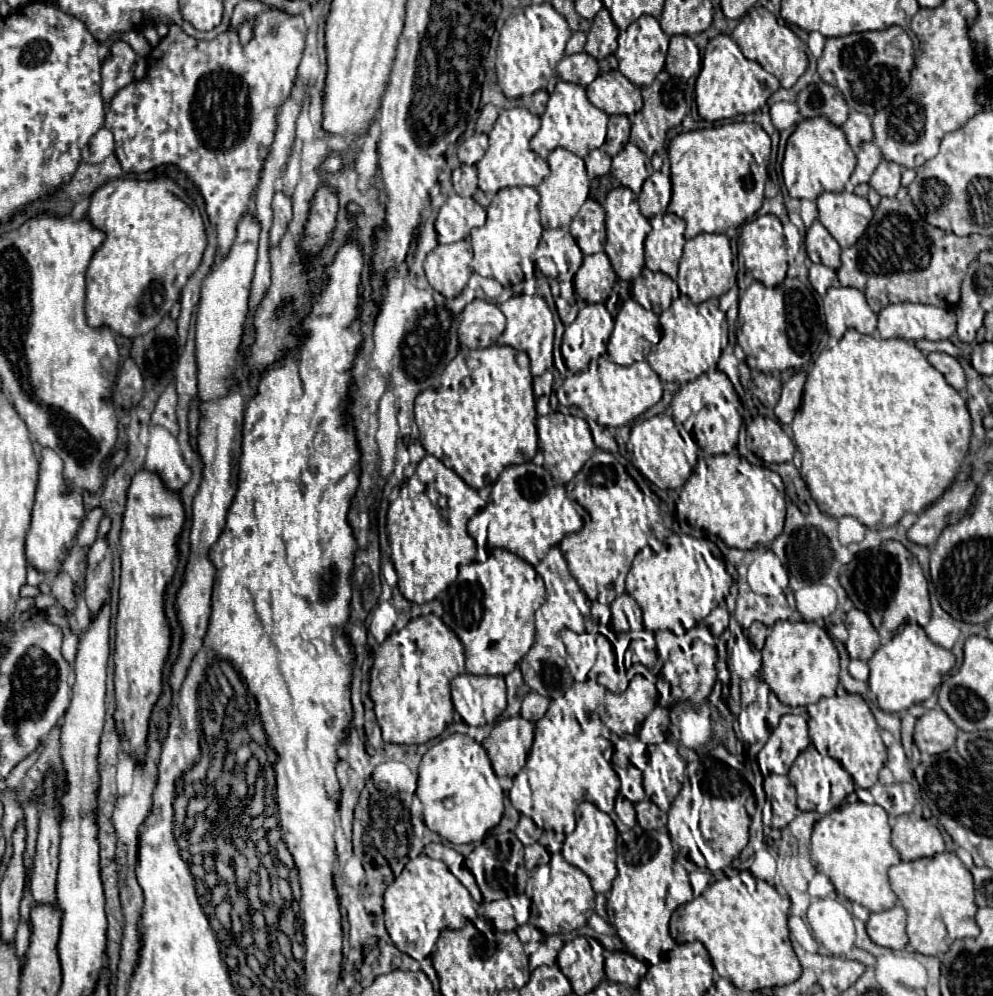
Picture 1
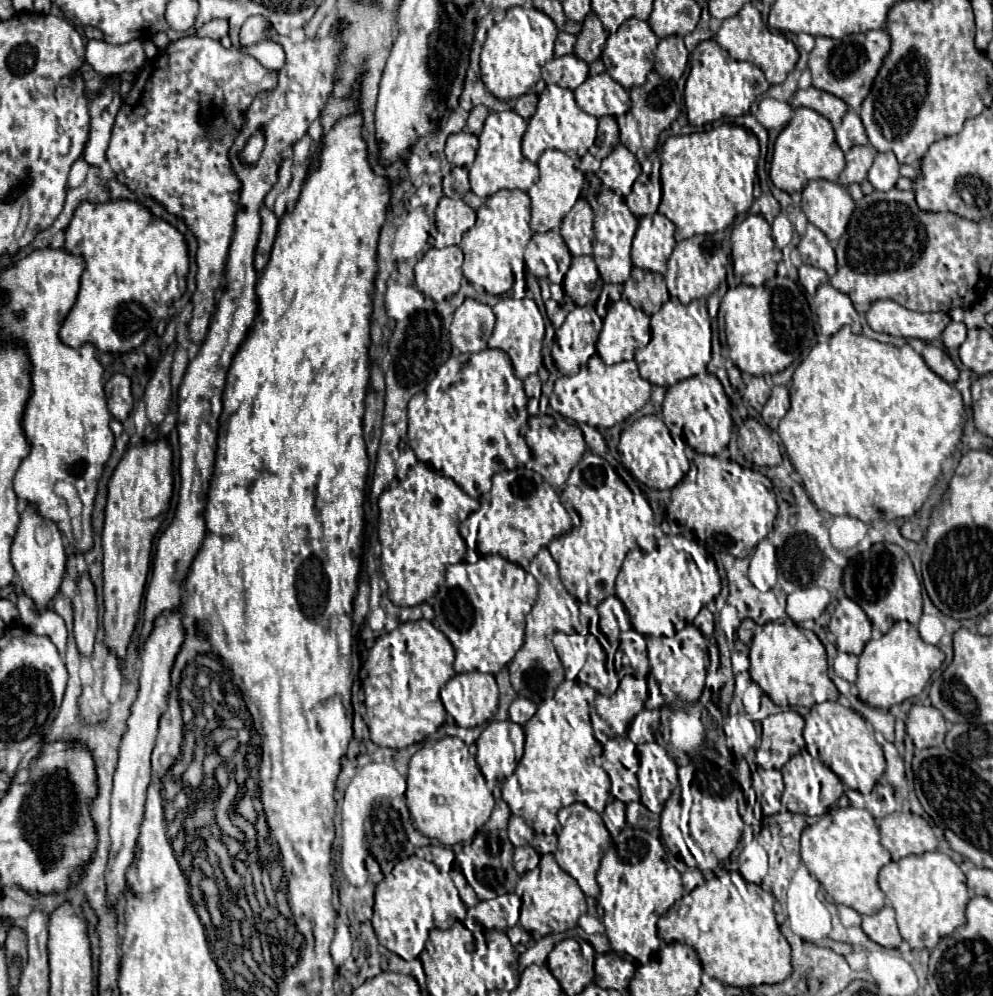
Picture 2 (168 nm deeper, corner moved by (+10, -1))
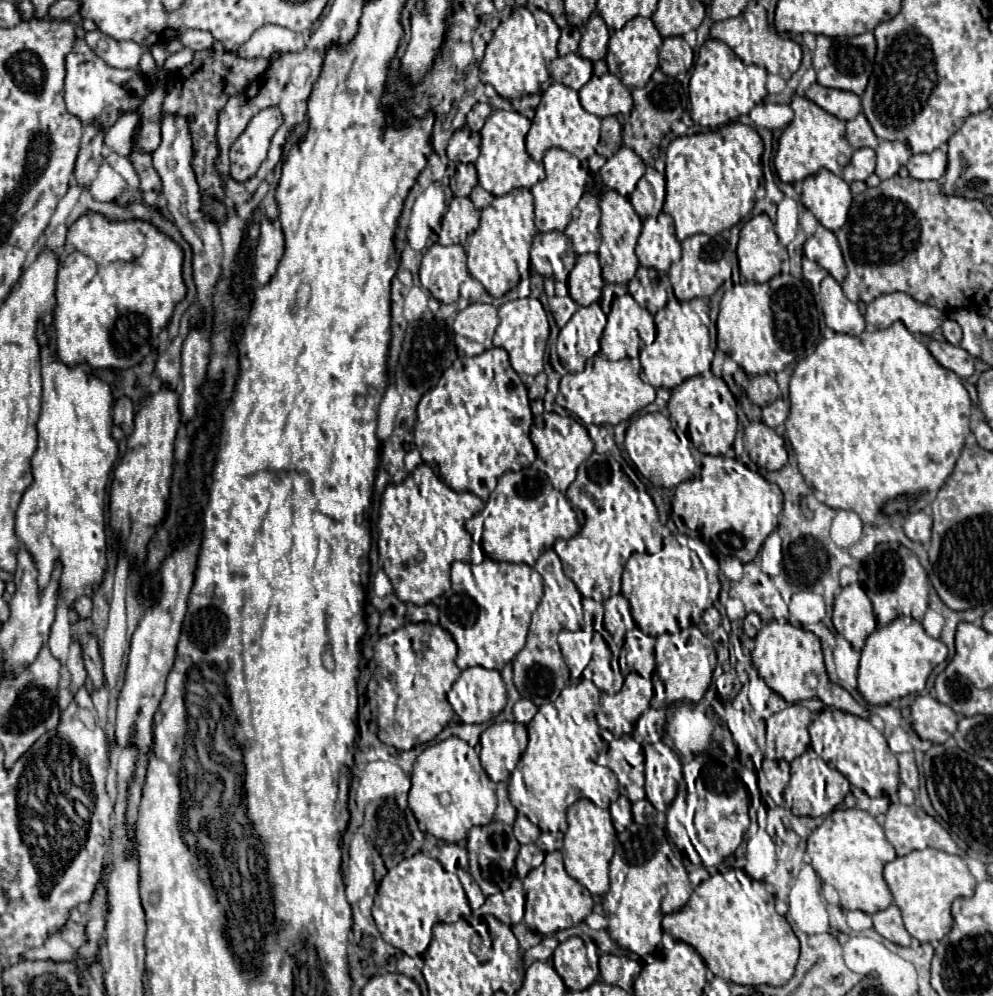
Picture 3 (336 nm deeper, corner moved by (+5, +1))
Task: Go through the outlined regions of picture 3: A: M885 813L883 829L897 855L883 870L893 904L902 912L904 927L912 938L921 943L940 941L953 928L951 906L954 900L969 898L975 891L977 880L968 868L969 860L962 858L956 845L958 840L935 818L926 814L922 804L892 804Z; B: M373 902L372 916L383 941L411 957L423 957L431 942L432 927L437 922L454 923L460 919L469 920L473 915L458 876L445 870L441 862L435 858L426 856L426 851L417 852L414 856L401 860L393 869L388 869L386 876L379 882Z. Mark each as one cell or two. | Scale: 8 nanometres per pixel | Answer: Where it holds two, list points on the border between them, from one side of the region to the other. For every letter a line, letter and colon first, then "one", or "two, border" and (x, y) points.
A: two, border (960, 854), (949, 853), (933, 847), (925, 847), (923, 849), (914, 849), (897, 857)
B: one

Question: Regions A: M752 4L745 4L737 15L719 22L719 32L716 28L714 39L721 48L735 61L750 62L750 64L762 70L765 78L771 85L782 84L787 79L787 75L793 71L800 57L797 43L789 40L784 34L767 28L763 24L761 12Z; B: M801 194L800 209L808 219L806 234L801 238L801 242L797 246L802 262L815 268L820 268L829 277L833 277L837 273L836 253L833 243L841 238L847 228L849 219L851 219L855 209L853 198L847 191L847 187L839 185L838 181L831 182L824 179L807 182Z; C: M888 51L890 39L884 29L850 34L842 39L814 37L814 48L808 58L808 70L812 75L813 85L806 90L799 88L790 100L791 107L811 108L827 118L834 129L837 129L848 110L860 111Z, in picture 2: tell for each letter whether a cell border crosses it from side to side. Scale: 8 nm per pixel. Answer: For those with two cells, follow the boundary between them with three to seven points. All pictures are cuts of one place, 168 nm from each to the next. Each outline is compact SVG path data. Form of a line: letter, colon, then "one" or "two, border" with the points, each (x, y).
A: one
B: two, border (808, 223), (813, 223), (833, 242)
C: two, border (812, 85), (836, 95), (850, 108)

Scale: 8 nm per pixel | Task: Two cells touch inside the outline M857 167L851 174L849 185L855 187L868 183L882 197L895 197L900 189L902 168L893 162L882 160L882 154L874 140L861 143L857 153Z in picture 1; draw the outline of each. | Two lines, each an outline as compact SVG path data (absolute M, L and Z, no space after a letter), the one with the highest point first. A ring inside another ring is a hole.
M874 140L861 143L861 149L857 153L857 167L851 174L849 185L855 187L871 180L877 166L882 161L882 154Z
M882 160L873 175L871 175L868 184L871 189L877 191L881 198L892 198L896 196L895 194L900 189L901 177L902 168L899 165Z

